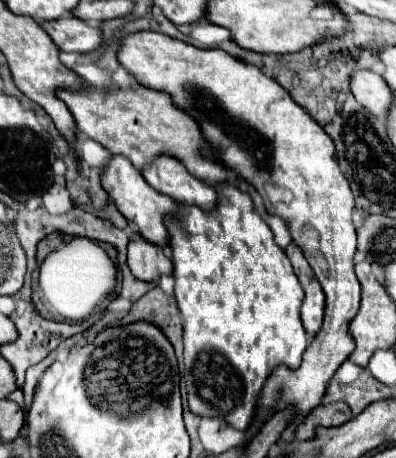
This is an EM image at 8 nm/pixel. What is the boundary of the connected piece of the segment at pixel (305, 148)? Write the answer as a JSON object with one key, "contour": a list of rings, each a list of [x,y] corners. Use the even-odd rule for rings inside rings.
{"contour":[[[139,31],[123,39],[123,45],[119,49],[119,61],[129,73],[137,77],[141,85],[167,91],[177,107],[191,113],[199,121],[205,139],[211,141],[215,149],[219,149],[217,155],[223,159],[223,163],[229,165],[231,171],[235,169],[239,177],[245,177],[247,183],[255,187],[255,191],[263,197],[263,203],[269,213],[279,215],[287,223],[293,241],[301,247],[305,259],[315,271],[327,297],[323,327],[313,339],[313,343],[305,349],[303,363],[297,371],[281,367],[275,369],[275,373],[271,373],[259,399],[259,417],[255,419],[255,425],[259,427],[263,421],[269,419],[273,411],[285,405],[295,405],[297,415],[305,417],[311,409],[315,409],[321,403],[327,381],[355,349],[355,341],[349,333],[349,323],[357,315],[361,301],[361,287],[353,273],[353,255],[357,247],[355,227],[351,221],[353,193],[349,189],[345,175],[337,165],[331,137],[307,115],[305,109],[301,109],[291,99],[291,95],[275,79],[263,75],[255,65],[247,65],[231,57],[223,49],[199,49],[195,45],[167,37],[163,33]]]}

